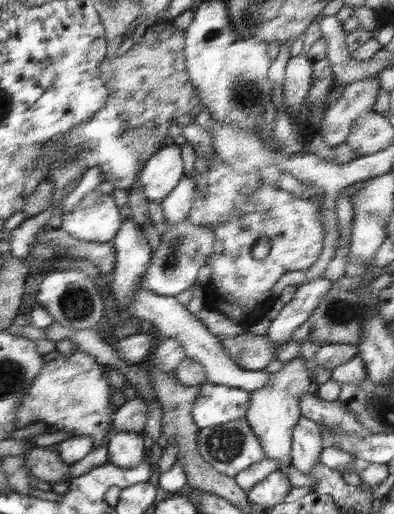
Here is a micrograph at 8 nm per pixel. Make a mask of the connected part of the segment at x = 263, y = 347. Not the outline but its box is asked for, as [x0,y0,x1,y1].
[221,331,276,371]

